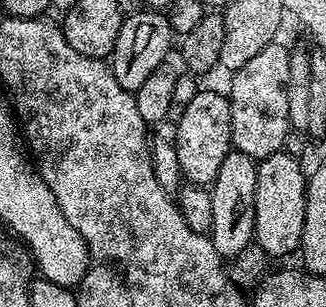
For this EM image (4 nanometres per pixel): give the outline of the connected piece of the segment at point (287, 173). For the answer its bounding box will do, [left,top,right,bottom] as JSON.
[254,152,306,259]

